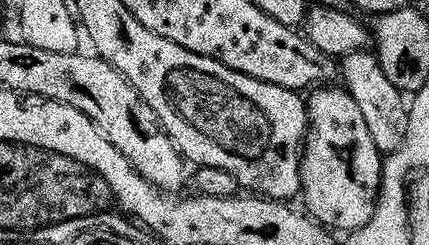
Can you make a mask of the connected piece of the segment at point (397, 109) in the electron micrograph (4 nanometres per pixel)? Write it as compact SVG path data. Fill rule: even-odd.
M372 53L347 55L339 64L338 75L341 80L344 78L343 90L348 91L350 97L354 97L354 101L358 101L358 109L362 109L362 118L366 120L370 137L374 137L374 145L380 150L381 156L385 157L400 149L402 141L406 141L410 107L406 102L405 92L390 85L386 73L382 73L379 58Z

